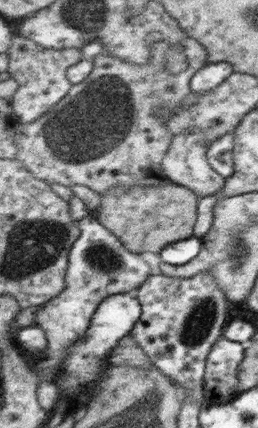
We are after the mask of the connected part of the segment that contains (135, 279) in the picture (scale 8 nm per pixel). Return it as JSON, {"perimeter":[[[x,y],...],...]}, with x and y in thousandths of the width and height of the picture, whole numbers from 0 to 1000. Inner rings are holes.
{"perimeter":[[[345,502],[295,521],[314,549],[267,589],[248,687],[163,713],[163,724],[140,734],[136,757],[174,776],[190,797],[167,836],[140,843],[140,864],[163,869],[143,874],[151,893],[209,888],[209,874],[194,874],[171,853],[209,853],[209,869],[225,869],[225,855],[236,860],[260,834],[260,818],[337,780],[349,750],[407,694],[508,687],[585,643],[578,614],[543,593],[519,593],[492,584],[492,575],[473,575],[461,549],[422,537],[376,507]]]}

